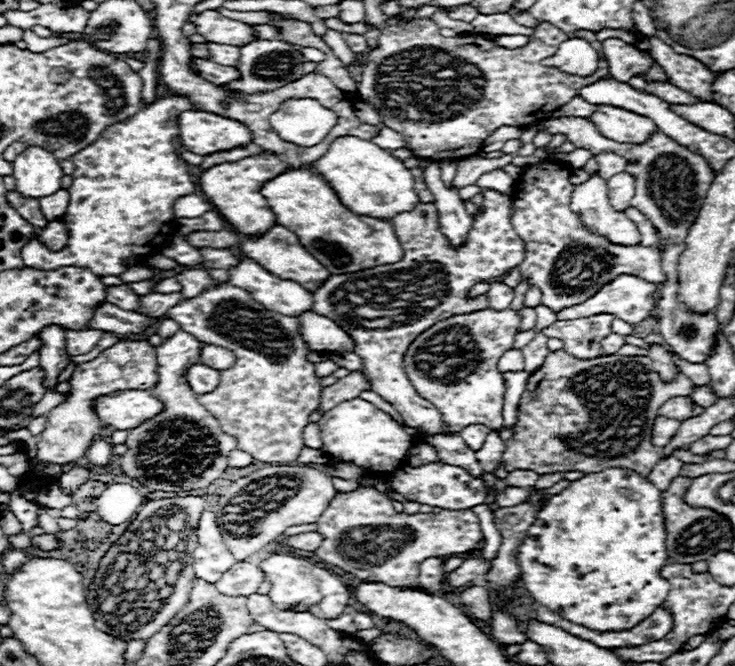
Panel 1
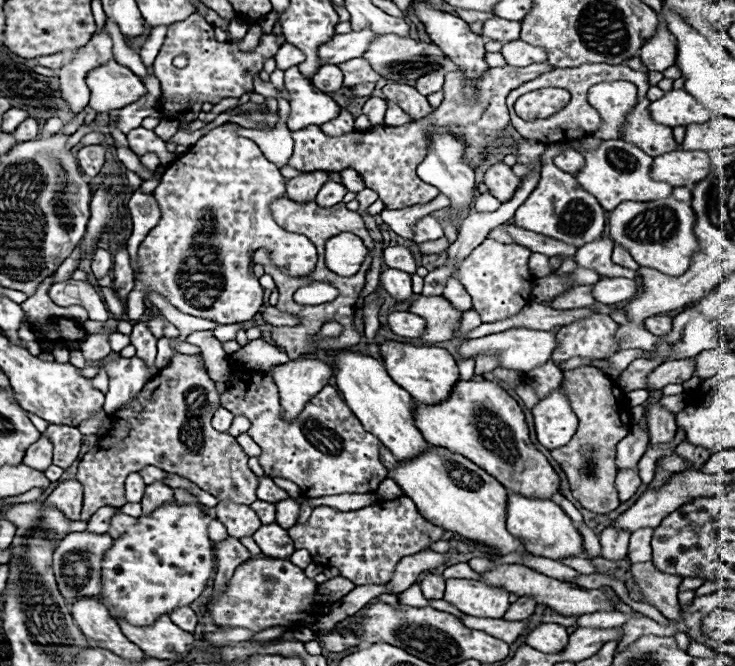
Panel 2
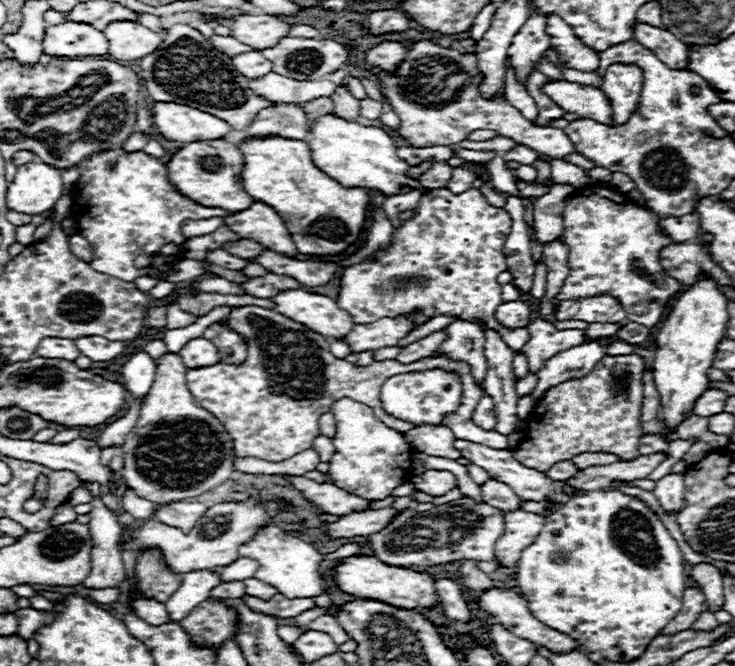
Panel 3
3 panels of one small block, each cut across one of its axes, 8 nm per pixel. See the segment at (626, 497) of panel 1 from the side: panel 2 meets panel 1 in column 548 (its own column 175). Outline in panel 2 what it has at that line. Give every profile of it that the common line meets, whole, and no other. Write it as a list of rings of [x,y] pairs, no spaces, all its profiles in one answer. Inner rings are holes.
[[[194,500],[192,504],[162,504],[152,514],[138,516],[138,522],[130,526],[120,538],[114,540],[112,548],[102,560],[102,602],[110,604],[112,618],[124,618],[132,626],[150,626],[160,614],[170,614],[180,606],[192,604],[206,588],[206,582],[214,574],[214,542],[208,536],[210,514],[204,506]]]

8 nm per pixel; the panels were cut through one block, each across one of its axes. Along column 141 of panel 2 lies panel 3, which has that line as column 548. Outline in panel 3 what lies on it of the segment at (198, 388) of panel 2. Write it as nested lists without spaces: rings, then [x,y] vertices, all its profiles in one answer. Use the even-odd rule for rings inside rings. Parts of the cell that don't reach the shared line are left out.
[[[638,354],[604,356],[588,376],[550,388],[542,398],[542,402],[538,402],[532,408],[532,430],[544,430],[544,432],[530,432],[530,414],[528,414],[526,418],[528,434],[524,442],[520,442],[520,446],[516,448],[514,458],[522,466],[532,466],[534,470],[548,470],[556,462],[570,460],[582,452],[612,452],[618,454],[622,460],[634,460],[638,456],[638,440],[642,436],[640,428],[640,406],[644,398],[642,374],[644,374],[644,360]]]

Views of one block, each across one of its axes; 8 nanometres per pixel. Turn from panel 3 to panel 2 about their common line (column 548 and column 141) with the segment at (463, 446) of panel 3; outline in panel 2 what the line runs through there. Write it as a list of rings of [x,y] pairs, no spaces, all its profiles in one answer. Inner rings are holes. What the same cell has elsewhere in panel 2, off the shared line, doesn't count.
[[[134,472],[134,474],[130,474],[128,478],[126,478],[126,482],[124,482],[124,490],[126,490],[126,500],[128,502],[140,502],[142,500],[142,494],[144,494],[144,482],[142,482],[142,478]]]

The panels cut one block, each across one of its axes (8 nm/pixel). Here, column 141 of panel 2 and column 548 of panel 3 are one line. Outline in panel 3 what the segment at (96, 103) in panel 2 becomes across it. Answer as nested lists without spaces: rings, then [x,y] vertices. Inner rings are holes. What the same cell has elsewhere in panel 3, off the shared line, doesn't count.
[[[548,80],[542,84],[542,94],[546,94],[564,112],[572,112],[602,124],[612,124],[612,108],[608,96],[594,86],[582,86],[568,80]]]

